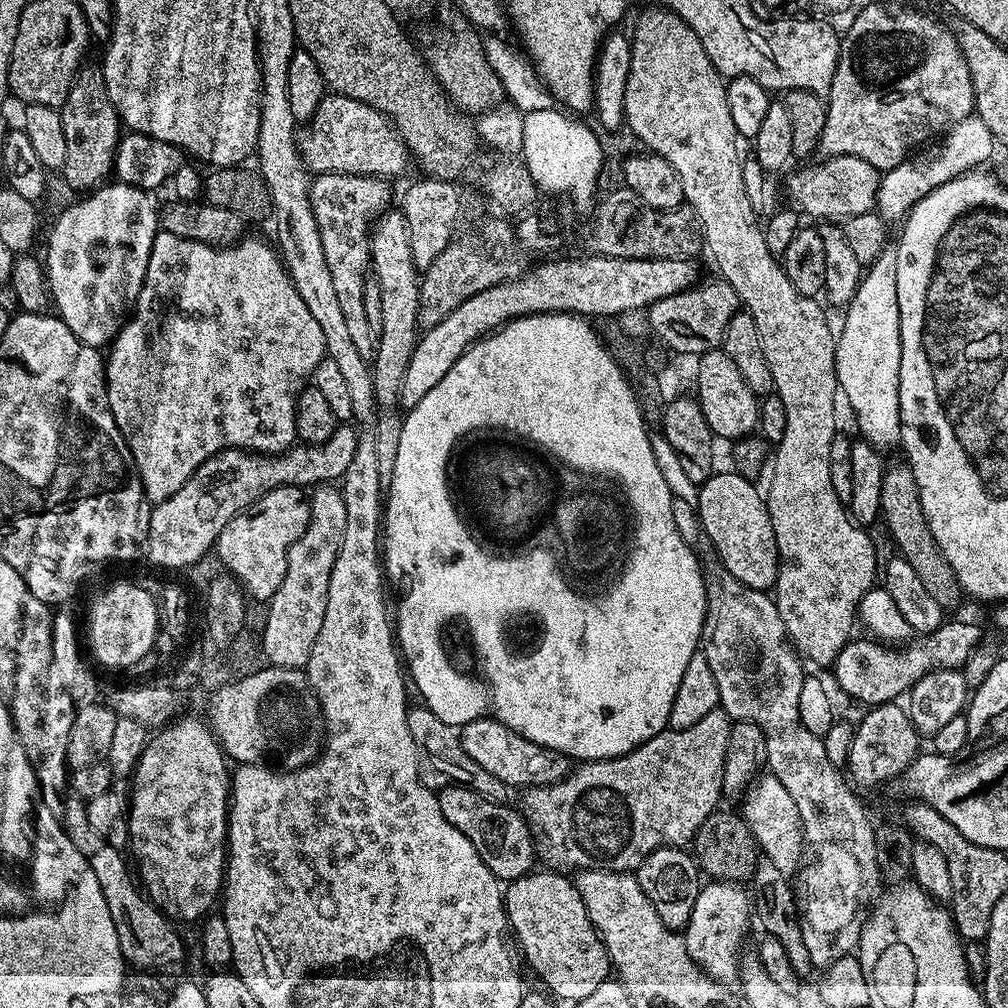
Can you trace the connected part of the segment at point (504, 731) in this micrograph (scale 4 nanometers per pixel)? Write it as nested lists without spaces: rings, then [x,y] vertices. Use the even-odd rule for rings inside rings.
[[[491,715],[471,720],[459,729],[462,750],[482,770],[494,774],[494,778],[502,778],[502,782],[516,790],[546,786],[564,779],[570,771],[569,757],[563,756],[558,750],[550,750],[546,746],[538,746],[538,742],[530,742],[530,738],[522,738],[514,730],[510,730],[501,720]]]

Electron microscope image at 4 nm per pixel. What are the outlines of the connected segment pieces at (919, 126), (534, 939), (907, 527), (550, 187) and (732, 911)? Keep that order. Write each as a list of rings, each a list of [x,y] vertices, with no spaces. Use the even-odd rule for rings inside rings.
[[[868,4],[853,18],[848,33],[843,33],[840,41],[838,66],[834,70],[834,82],[828,91],[826,103],[828,113],[826,114],[826,126],[823,127],[822,138],[820,139],[819,155],[822,154],[821,157],[824,158],[853,156],[862,162],[870,162],[870,166],[880,169],[881,173],[888,172],[892,167],[898,166],[899,163],[911,156],[921,146],[927,145],[933,138],[944,136],[956,123],[973,115],[976,107],[972,75],[960,49],[960,43],[956,40],[955,31],[951,27],[948,29],[942,21],[935,20],[928,12],[919,12],[916,8],[903,8],[900,4]]]
[[[533,870],[526,876],[520,876],[503,889],[507,927],[511,935],[512,932],[516,935],[516,940],[520,943],[521,950],[524,951],[525,962],[536,971],[536,976],[542,983],[548,984],[547,991],[557,1001],[560,999],[578,1002],[582,998],[590,998],[590,994],[594,994],[594,990],[598,990],[598,986],[602,986],[602,982],[609,979],[608,951],[604,949],[604,944],[595,926],[590,922],[590,916],[586,914],[586,908],[575,883],[569,877],[567,880],[564,877],[567,875],[559,871],[540,871]]]
[[[906,462],[889,463],[882,478],[882,506],[880,507],[882,524],[888,527],[892,540],[896,543],[895,551],[904,557],[906,562],[917,572],[930,595],[944,608],[945,613],[952,614],[963,600],[966,593],[961,588],[950,562],[946,562],[946,554],[934,542],[934,534],[930,534],[930,526],[920,501],[920,487],[912,473],[912,467]]]
[[[554,106],[525,113],[520,158],[539,191],[542,189],[547,195],[562,198],[570,196],[569,201],[575,207],[590,208],[594,202],[592,185],[606,161],[595,129],[580,120],[583,119]]]
[[[730,880],[708,882],[701,887],[698,902],[694,902],[694,914],[690,914],[690,922],[682,930],[690,958],[711,979],[726,987],[733,987],[739,979],[740,943],[748,928],[748,916],[750,920],[753,912],[749,889],[743,883]]]

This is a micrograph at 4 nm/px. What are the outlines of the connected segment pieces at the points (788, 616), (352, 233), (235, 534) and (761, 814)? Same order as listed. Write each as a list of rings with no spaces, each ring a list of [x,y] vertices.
[[[657,6],[657,8],[646,9],[637,18],[636,29],[630,32],[630,39],[632,57],[630,58],[629,77],[626,81],[624,112],[626,124],[637,135],[641,145],[649,153],[666,157],[670,162],[670,166],[674,166],[674,170],[678,170],[678,178],[682,182],[682,190],[684,191],[687,207],[693,208],[696,212],[696,219],[700,222],[703,243],[706,245],[706,248],[712,251],[712,260],[716,263],[717,270],[720,271],[717,273],[730,286],[734,286],[741,305],[751,314],[758,326],[758,338],[762,338],[762,354],[766,354],[766,363],[770,366],[774,395],[782,398],[782,406],[786,406],[786,434],[782,438],[782,442],[775,445],[776,461],[772,464],[772,481],[768,484],[768,492],[766,488],[768,513],[770,514],[770,522],[774,526],[774,538],[776,539],[776,545],[780,551],[780,559],[782,561],[780,573],[776,579],[774,599],[778,606],[778,614],[782,614],[782,622],[786,626],[789,641],[794,645],[795,651],[805,661],[813,660],[816,664],[830,666],[838,658],[840,651],[847,646],[850,637],[853,635],[852,623],[854,625],[857,623],[860,600],[872,589],[878,580],[876,548],[872,545],[871,538],[864,533],[867,531],[853,521],[847,507],[838,498],[838,494],[834,494],[834,482],[830,482],[830,442],[834,442],[834,438],[838,435],[838,428],[836,428],[836,396],[838,398],[838,387],[835,372],[837,337],[834,335],[834,328],[832,332],[831,326],[828,325],[828,316],[824,313],[825,305],[823,303],[820,305],[821,301],[819,299],[811,296],[803,296],[795,288],[790,282],[790,278],[784,272],[783,263],[777,257],[773,256],[771,250],[766,246],[763,227],[759,223],[756,225],[756,219],[758,219],[756,207],[752,205],[750,198],[746,198],[746,186],[742,186],[742,170],[744,169],[744,165],[742,163],[742,155],[740,156],[739,150],[736,149],[738,137],[736,127],[734,126],[734,118],[730,118],[730,105],[726,103],[728,85],[725,77],[721,76],[719,70],[714,66],[714,62],[710,62],[710,54],[706,54],[702,42],[698,42],[698,34],[694,34],[691,26],[678,14],[674,14],[669,8]]]
[[[322,172],[308,185],[314,222],[318,222],[318,234],[322,238],[322,254],[326,254],[326,266],[330,266],[330,279],[338,294],[342,319],[346,321],[354,346],[365,354],[371,353],[374,348],[374,334],[370,330],[369,319],[366,318],[364,301],[366,273],[370,268],[370,229],[375,221],[389,211],[392,188],[388,184],[391,183],[379,176]]]
[[[300,486],[275,488],[244,509],[222,530],[216,540],[215,555],[220,555],[224,568],[236,579],[254,601],[267,602],[282,586],[288,569],[288,551],[302,536],[310,522],[309,497]]]
[[[764,774],[752,781],[742,797],[742,803],[744,803],[743,818],[750,826],[752,837],[756,839],[763,857],[774,862],[774,866],[778,866],[782,874],[786,874],[789,878],[795,877],[805,855],[806,845],[798,806],[794,806],[790,790],[786,790],[786,786],[782,786],[782,782],[778,782],[776,776]]]

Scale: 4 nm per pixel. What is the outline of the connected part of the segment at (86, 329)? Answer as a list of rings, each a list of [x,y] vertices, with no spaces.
[[[108,182],[89,191],[77,204],[62,209],[60,217],[52,224],[48,249],[42,255],[44,275],[48,277],[48,294],[54,305],[55,315],[66,322],[74,338],[78,338],[86,346],[100,350],[111,345],[130,309],[135,305],[136,296],[142,290],[150,250],[160,230],[159,211],[149,196],[151,195],[145,189]]]

